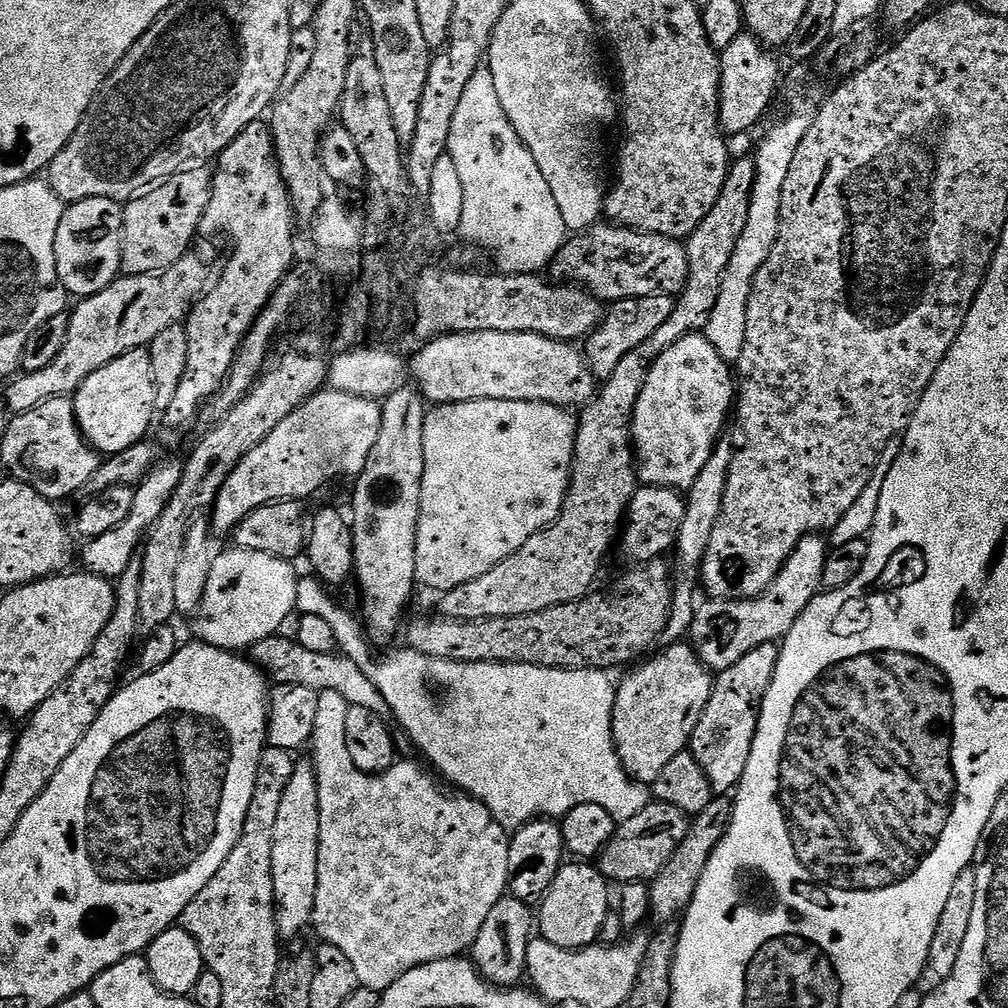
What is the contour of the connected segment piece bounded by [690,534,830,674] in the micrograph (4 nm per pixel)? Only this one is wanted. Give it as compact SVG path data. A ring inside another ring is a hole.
M823 535L807 536L788 555L776 581L761 596L752 600L705 599L705 604L703 601L694 614L690 643L708 671L713 674L725 672L734 666L734 662L750 654L754 646L783 641L794 622L798 622L802 610L806 610L806 606L810 606L812 599L821 591L822 570L826 566L829 551L829 541Z

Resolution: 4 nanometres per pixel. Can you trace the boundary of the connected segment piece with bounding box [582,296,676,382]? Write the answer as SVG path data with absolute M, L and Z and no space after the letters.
M639 296L633 300L615 301L605 311L600 325L582 344L584 357L588 359L588 364L597 381L608 380L614 374L618 362L622 362L622 358L630 354L630 350L638 350L638 346L642 346L646 338L653 336L672 317L675 305L676 297L674 296Z

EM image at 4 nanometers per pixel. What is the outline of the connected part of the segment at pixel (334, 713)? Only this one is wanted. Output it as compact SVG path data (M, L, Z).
M322 692L318 695L318 714L314 714L314 730L310 741L312 757L310 763L316 769L318 778L318 810L320 811L320 845L318 846L318 890L314 898L312 924L319 938L325 944L338 946L350 963L354 966L354 974L358 974L361 985L383 994L402 974L411 968L417 968L430 962L450 960L467 953L471 949L478 932L482 928L490 910L498 906L500 899L508 892L508 871L510 870L510 839L509 833L495 818L492 811L474 797L452 790L448 793L445 785L427 767L419 768L416 764L408 764L404 768L404 776L396 770L388 770L383 774L367 776L365 769L354 762L350 750L346 746L346 730L344 720L348 717L349 704L342 694Z

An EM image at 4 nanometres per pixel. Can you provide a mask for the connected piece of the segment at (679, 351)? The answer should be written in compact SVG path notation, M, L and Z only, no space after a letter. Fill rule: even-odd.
M703 334L683 336L665 350L654 362L632 415L639 483L653 488L691 488L723 437L720 435L725 435L737 395L733 369Z

